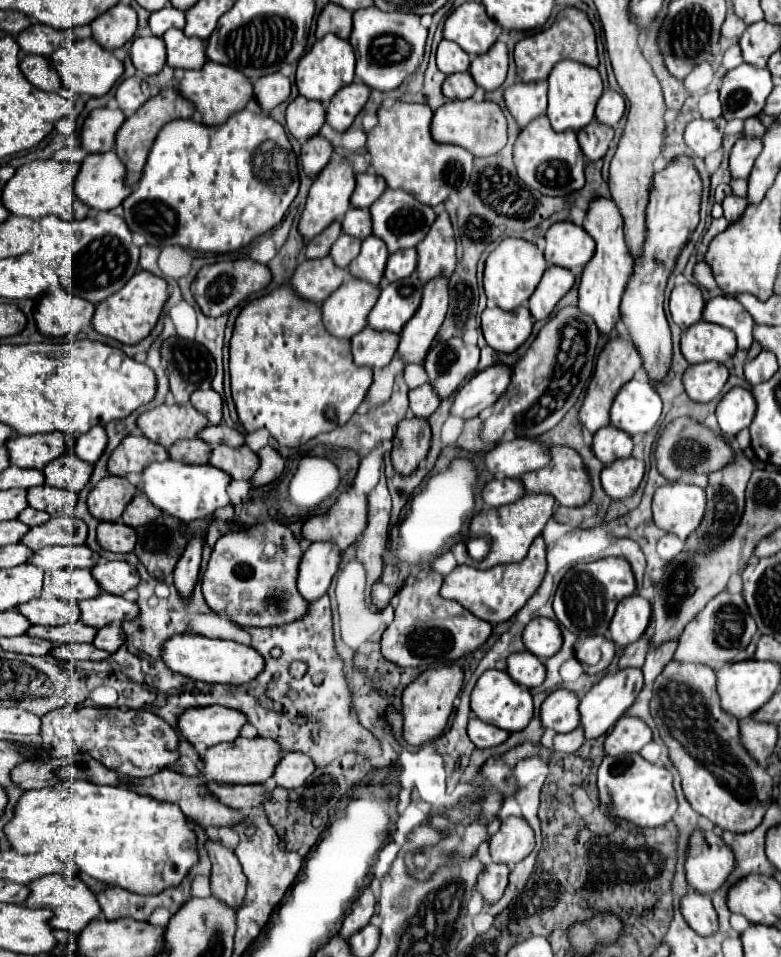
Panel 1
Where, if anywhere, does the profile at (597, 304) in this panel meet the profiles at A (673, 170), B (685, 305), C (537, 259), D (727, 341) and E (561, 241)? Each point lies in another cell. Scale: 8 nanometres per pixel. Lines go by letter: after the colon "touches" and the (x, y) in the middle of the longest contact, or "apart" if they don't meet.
A: touches (624, 291)
B: apart
C: apart
D: apart
E: touches (594, 248)

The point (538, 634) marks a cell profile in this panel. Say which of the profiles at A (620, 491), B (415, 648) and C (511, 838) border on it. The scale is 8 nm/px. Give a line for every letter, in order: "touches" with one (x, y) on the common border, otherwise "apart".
A: apart
B: apart
C: apart

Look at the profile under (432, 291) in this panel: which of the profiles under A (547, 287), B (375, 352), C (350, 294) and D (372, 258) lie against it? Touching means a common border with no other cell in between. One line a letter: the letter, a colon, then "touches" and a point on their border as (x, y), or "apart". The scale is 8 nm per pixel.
A: apart
B: touches (398, 344)
C: apart
D: apart

